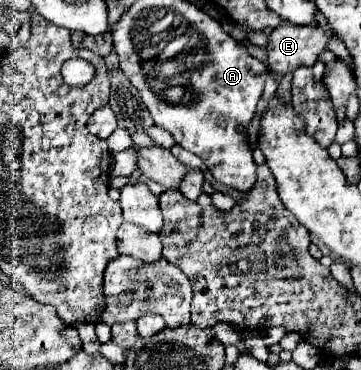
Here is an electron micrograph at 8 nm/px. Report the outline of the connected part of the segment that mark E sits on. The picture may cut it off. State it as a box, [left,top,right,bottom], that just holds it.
[266,23,328,79]

